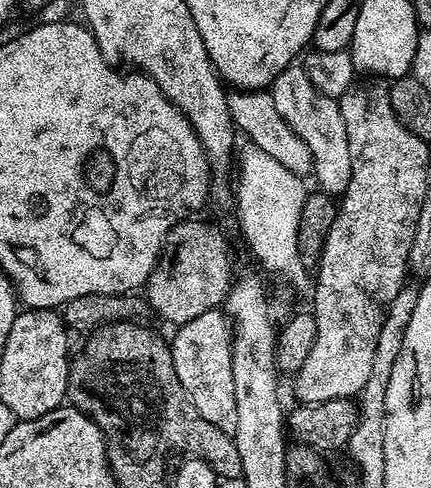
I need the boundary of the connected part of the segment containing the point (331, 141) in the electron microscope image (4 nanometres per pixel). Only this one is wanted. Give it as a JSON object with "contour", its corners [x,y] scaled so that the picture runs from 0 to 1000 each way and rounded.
{"contour":[[[677,133],[661,139],[629,168],[624,191],[633,199],[633,215],[643,215],[643,232],[652,232],[652,238],[671,252],[671,262],[689,273],[698,289],[715,299],[717,311],[724,314],[726,367],[740,373],[733,375],[738,389],[752,391],[756,400],[770,404],[794,404],[800,387],[810,387],[814,324],[810,322],[810,281],[800,273],[800,248],[791,240],[784,209],[754,199],[754,191],[745,191],[745,182],[735,182],[735,174],[726,174],[726,166],[717,166],[717,150],[708,150],[701,133]]]}

